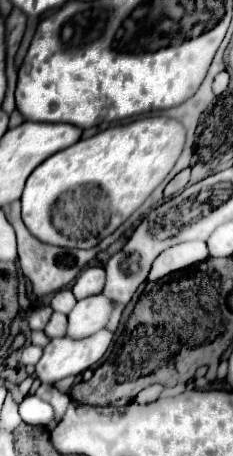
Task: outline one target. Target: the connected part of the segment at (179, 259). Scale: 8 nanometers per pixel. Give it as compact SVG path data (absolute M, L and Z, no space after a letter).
M204 241L174 245L172 249L166 249L164 253L160 253L160 257L154 261L148 281L156 281L168 273L174 273L174 271L184 269L194 263L200 263L204 259L208 259L208 247Z

